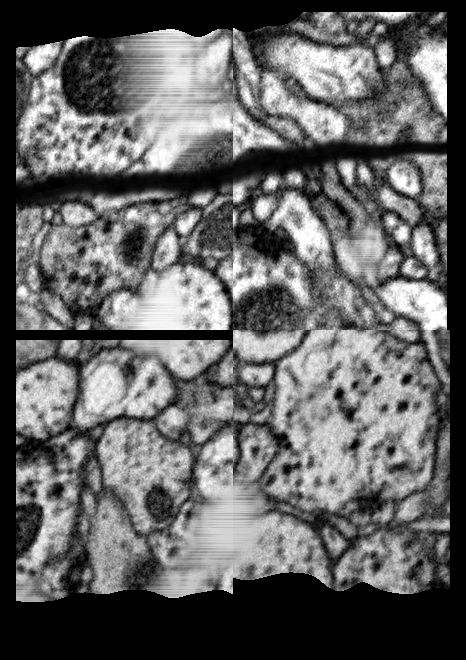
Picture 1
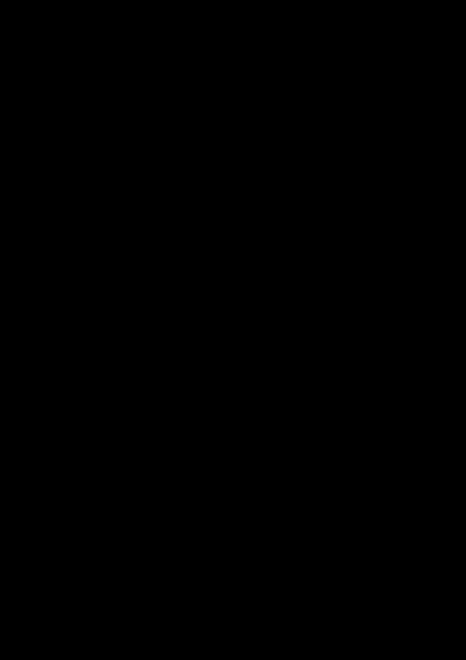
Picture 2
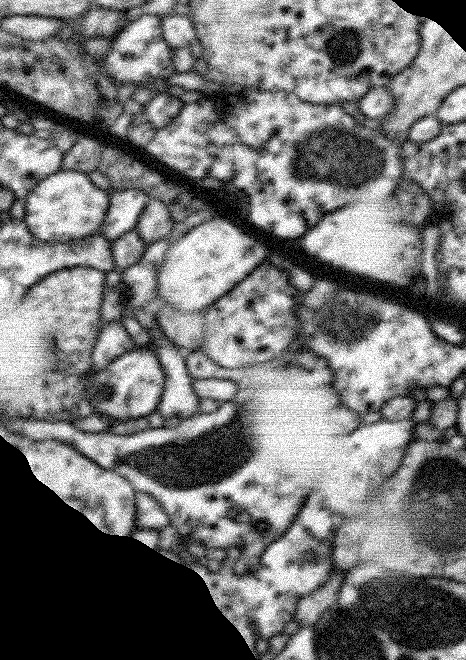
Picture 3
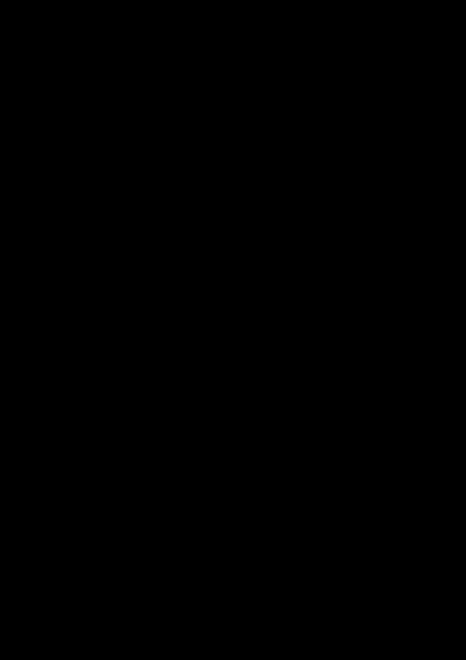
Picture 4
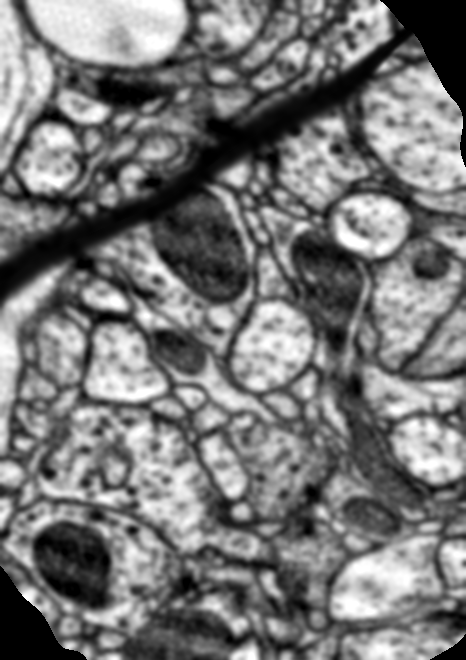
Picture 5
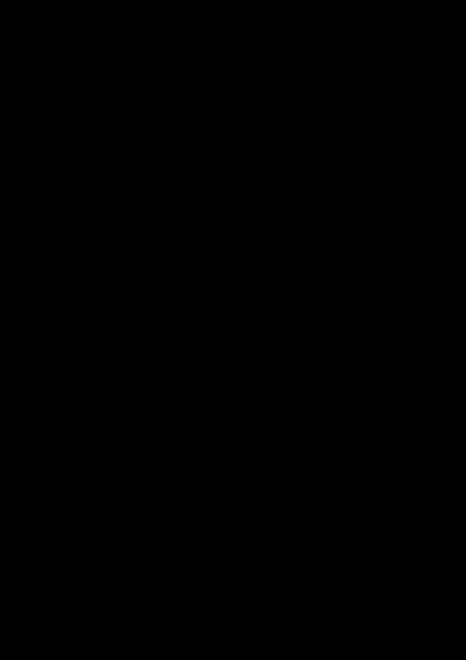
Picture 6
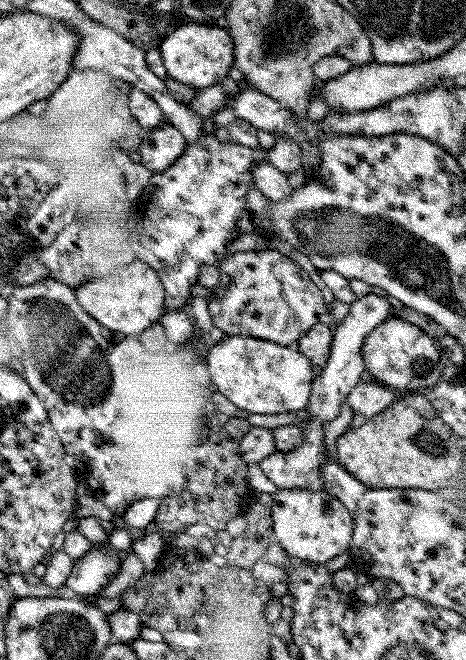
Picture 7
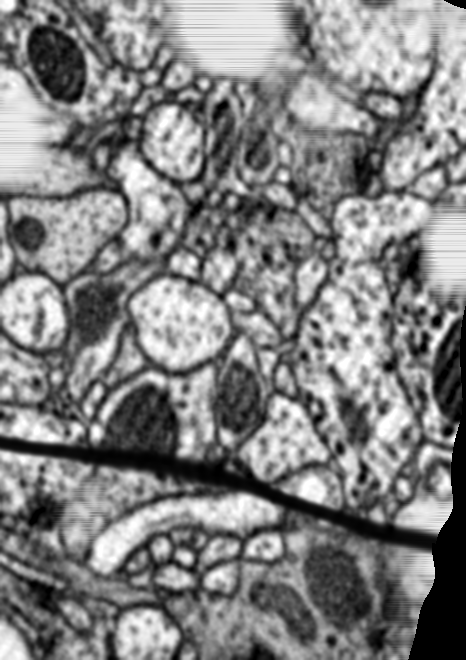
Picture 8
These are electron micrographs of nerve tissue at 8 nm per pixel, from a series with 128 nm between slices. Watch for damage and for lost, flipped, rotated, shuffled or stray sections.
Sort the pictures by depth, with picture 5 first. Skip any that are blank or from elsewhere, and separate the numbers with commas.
5, 8, 1, 7, 3

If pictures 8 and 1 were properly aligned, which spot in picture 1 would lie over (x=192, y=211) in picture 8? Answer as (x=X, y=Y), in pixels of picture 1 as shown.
(x=88, y=356)

